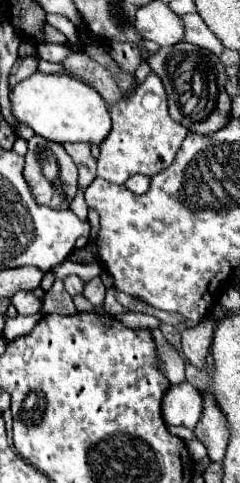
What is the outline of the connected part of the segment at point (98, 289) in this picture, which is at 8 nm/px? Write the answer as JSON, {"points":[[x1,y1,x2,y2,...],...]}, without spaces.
{"points":[[93,277,89,281,85,281,83,285,83,297,91,303,91,305,99,305,105,299,105,287,101,277]]}

